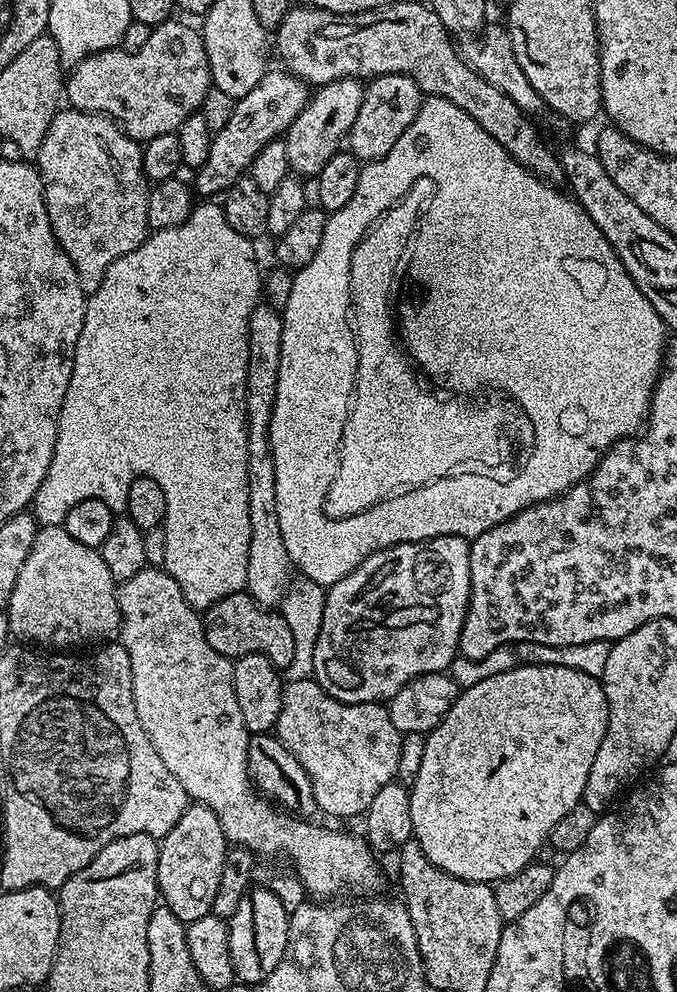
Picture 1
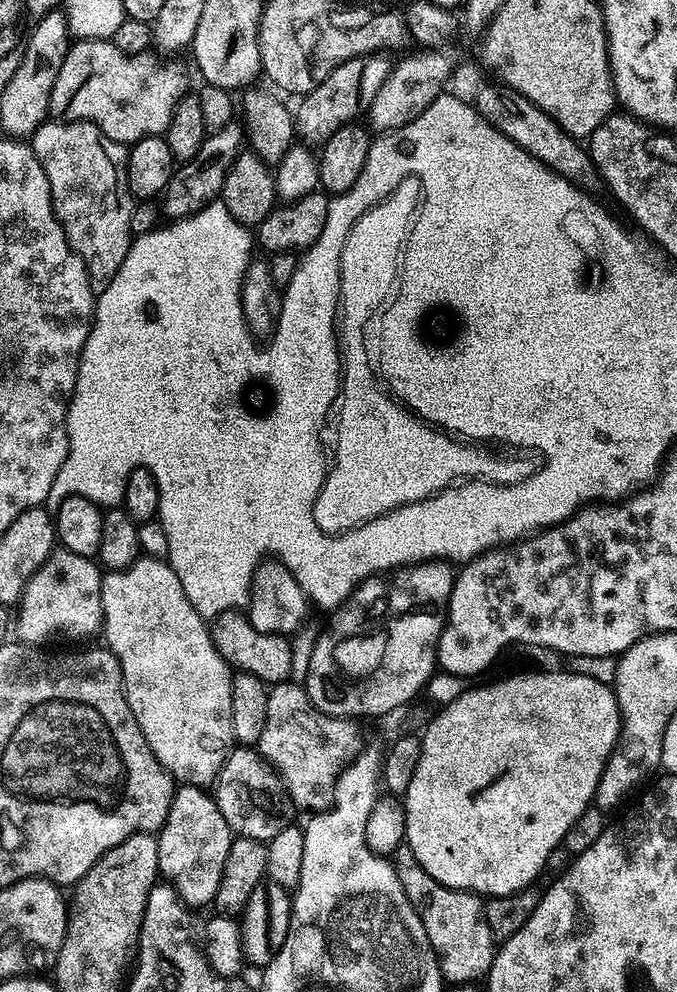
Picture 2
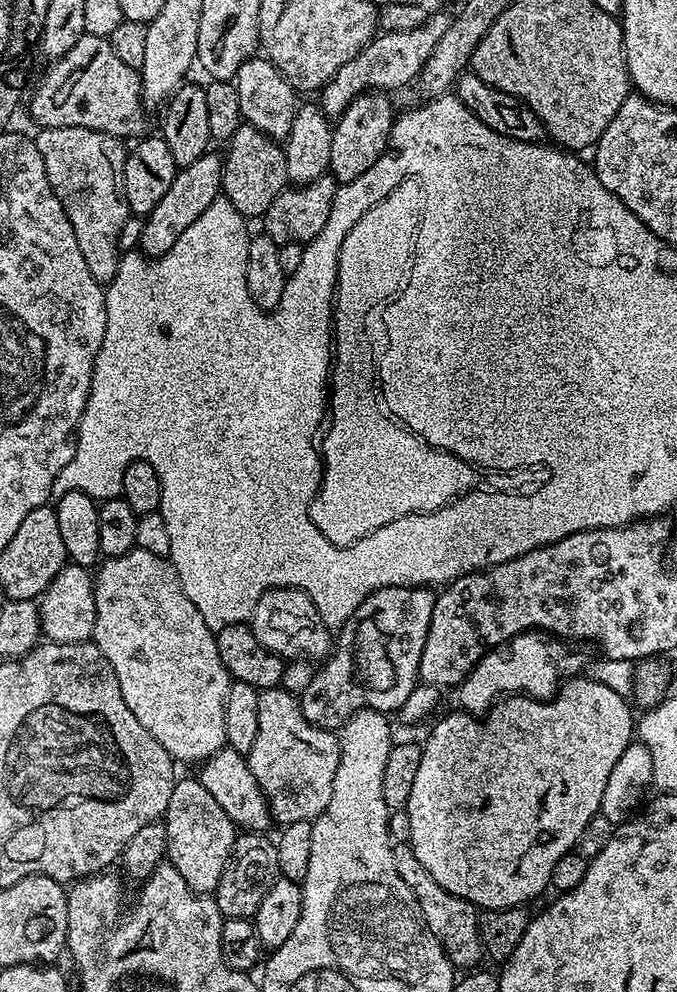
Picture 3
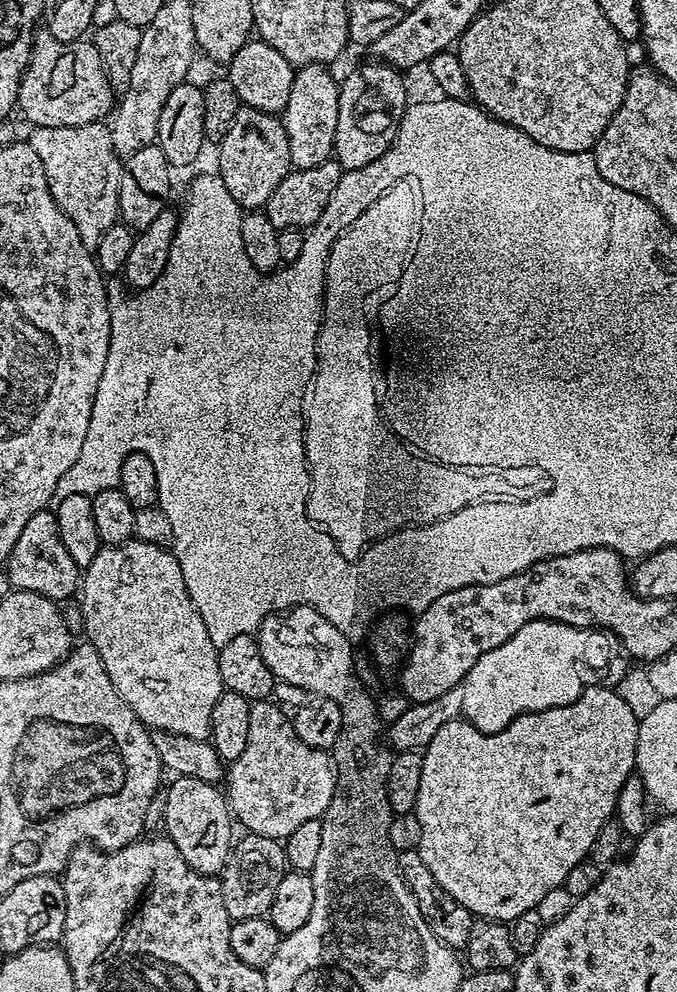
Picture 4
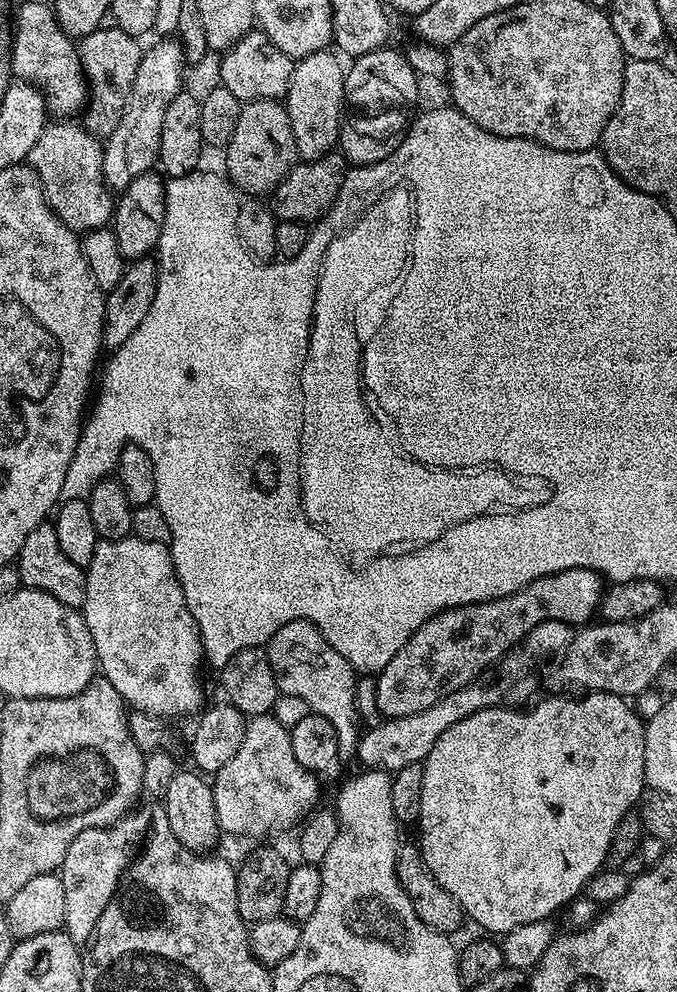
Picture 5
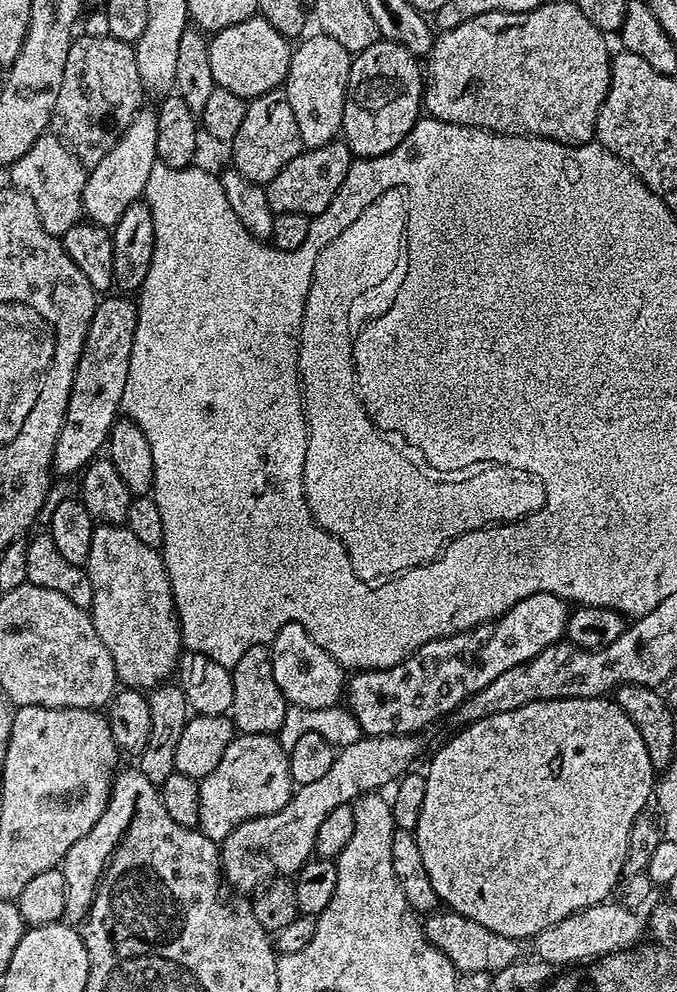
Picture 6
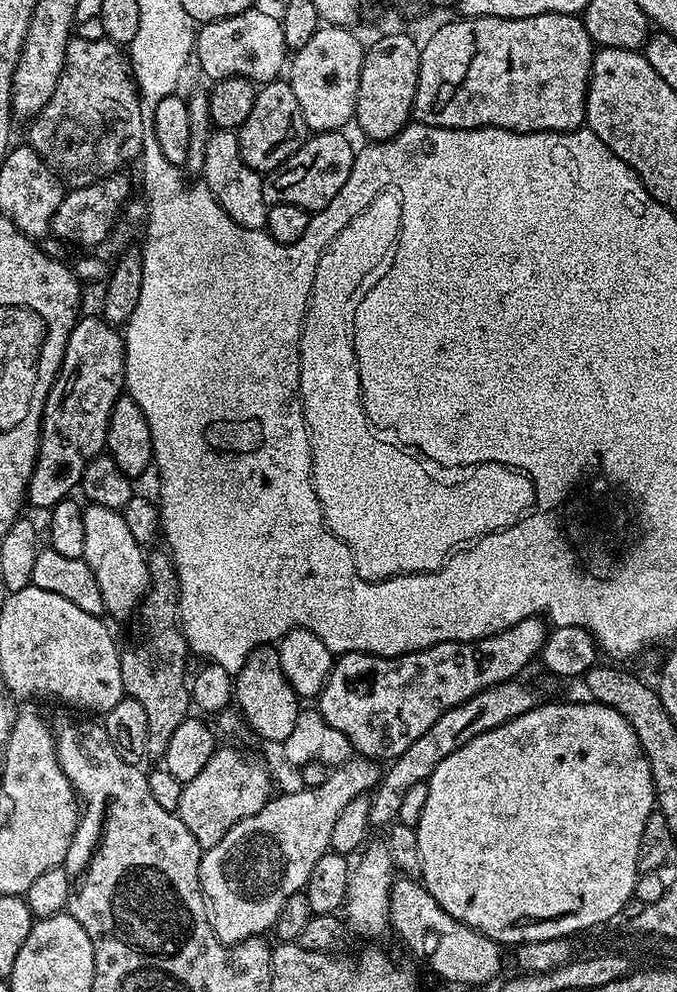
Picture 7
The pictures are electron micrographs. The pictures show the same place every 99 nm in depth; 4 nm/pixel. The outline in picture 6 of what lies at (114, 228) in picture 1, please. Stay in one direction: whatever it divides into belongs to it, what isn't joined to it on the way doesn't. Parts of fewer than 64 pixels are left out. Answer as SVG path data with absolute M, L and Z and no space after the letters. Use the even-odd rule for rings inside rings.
M55 134L40 136L26 154L11 164L10 172L11 187L25 192L34 202L34 206L38 206L42 226L46 226L51 236L63 238L70 226L81 223L85 215L83 188L86 186L89 169Z

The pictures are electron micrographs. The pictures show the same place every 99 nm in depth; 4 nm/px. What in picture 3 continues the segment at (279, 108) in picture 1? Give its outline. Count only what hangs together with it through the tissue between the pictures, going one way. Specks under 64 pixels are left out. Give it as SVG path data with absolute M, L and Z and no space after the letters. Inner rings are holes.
M215 150L205 152L202 158L198 158L198 162L190 162L190 166L179 169L174 182L170 182L170 190L166 190L158 206L154 206L154 210L150 210L150 214L143 217L139 251L149 258L166 254L166 250L170 250L170 246L174 246L174 242L182 238L186 226L190 226L190 222L194 222L194 218L198 218L198 214L202 214L202 210L206 210L206 206L210 206L210 202L214 202L221 195L220 179L223 173L221 153L216 153Z

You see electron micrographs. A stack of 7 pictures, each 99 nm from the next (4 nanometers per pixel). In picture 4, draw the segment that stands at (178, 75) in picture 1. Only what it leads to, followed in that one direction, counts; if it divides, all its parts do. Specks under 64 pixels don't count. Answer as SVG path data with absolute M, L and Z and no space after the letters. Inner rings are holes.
M47 30L37 31L32 38L28 68L20 80L18 101L18 112L29 120L29 125L38 128L86 126L103 121L113 108L114 89L104 72L95 43L85 38L67 44L58 42Z

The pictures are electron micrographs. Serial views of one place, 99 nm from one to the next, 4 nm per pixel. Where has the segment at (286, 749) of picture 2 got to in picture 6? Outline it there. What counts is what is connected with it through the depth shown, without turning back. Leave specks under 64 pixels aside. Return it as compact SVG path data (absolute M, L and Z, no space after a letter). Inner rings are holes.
M237 734L230 746L226 746L222 762L199 785L198 828L217 842L223 842L242 822L282 810L294 791L288 753L275 735L266 734Z

